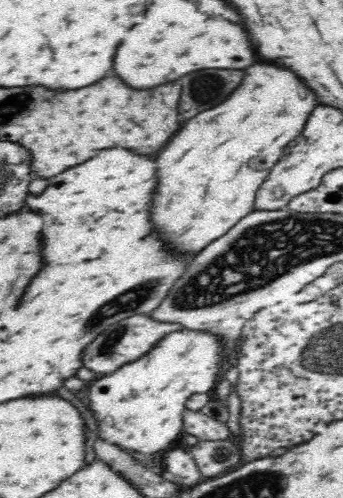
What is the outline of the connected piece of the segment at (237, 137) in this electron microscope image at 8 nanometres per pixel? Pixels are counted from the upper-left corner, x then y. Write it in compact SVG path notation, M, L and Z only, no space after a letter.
M256 61L246 69L242 85L224 103L186 121L186 125L170 139L158 159L160 187L154 197L152 219L154 225L164 233L166 241L184 251L202 249L254 211L258 187L264 183L264 179L268 179L274 163L284 157L282 149L290 141L298 140L316 105L318 95L306 89L306 83L302 83L294 71L284 65Z

